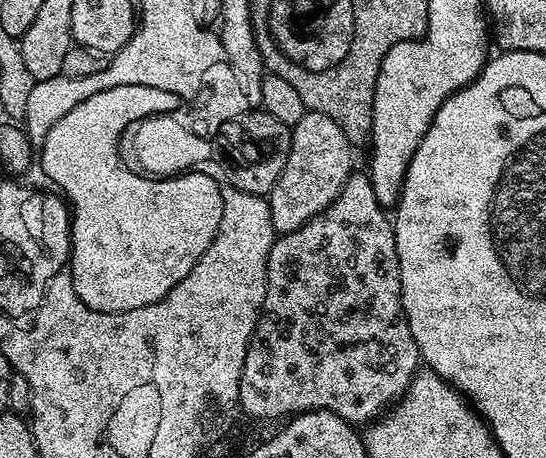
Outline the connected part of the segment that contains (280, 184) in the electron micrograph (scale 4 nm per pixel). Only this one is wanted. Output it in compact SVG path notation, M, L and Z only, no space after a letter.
M307 111L298 121L292 122L291 147L287 155L287 163L279 179L267 194L274 234L290 233L303 227L303 223L307 223L312 217L322 213L337 198L339 191L343 191L349 174L354 172L353 153L355 153L354 146L349 144L347 135L343 135L335 119L327 119L327 115Z

